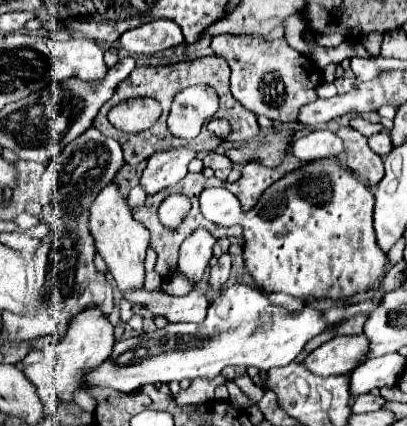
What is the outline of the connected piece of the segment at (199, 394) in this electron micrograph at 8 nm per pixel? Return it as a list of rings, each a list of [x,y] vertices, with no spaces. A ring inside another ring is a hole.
[[[218,375],[214,379],[194,379],[188,389],[180,389],[176,395],[172,395],[172,399],[180,407],[214,401],[214,389],[218,385],[224,385],[224,383],[226,383],[226,377],[224,375]]]

